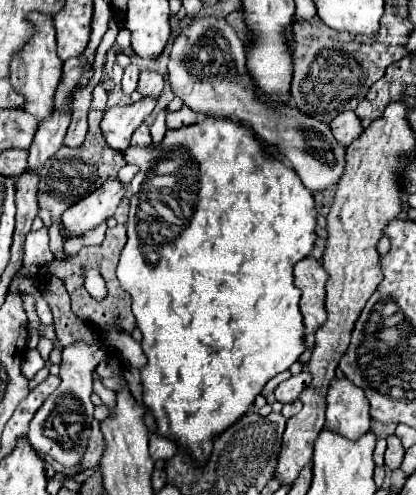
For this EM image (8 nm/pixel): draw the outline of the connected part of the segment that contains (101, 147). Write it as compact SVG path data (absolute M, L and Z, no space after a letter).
M89 133L85 143L81 147L75 147L75 149L63 145L47 161L47 167L43 167L43 171L39 171L39 207L47 209L53 215L53 233L55 233L53 239L59 237L57 227L59 227L61 213L67 207L71 207L73 203L77 203L79 199L87 197L91 191L99 189L107 179L117 177L117 171L125 163L127 161L123 159L123 153L117 149L111 149L101 133L93 133L93 135Z

